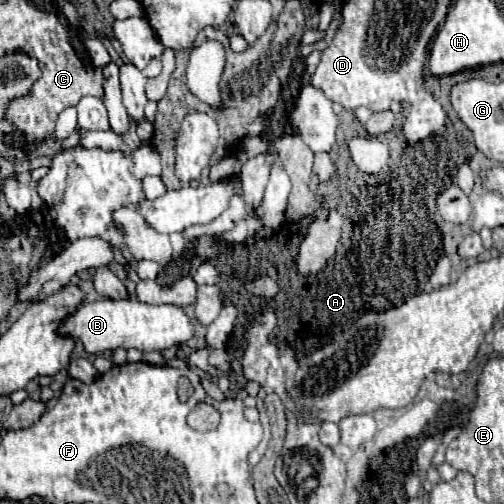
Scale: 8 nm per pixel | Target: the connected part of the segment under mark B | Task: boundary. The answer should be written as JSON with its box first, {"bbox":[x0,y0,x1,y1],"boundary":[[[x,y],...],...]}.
{"bbox":[61,299,195,353],"boundary":[[[101,299],[95,303],[85,303],[77,313],[69,315],[61,327],[63,335],[79,339],[87,353],[123,349],[139,349],[143,353],[163,351],[175,345],[183,345],[195,337],[195,325],[191,317],[177,305],[147,305],[137,299]]]}

